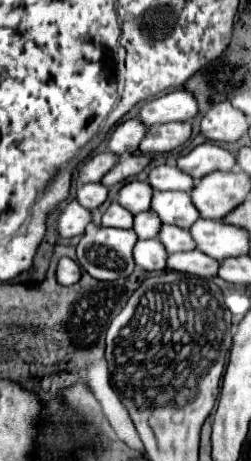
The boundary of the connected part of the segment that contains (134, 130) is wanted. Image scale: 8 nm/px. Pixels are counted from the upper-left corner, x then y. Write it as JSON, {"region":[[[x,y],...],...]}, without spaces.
{"region":[[[140,119],[124,121],[122,125],[118,125],[114,129],[114,133],[112,133],[110,141],[108,141],[108,149],[112,153],[116,153],[116,155],[134,153],[146,133],[148,133],[148,127]]]}

